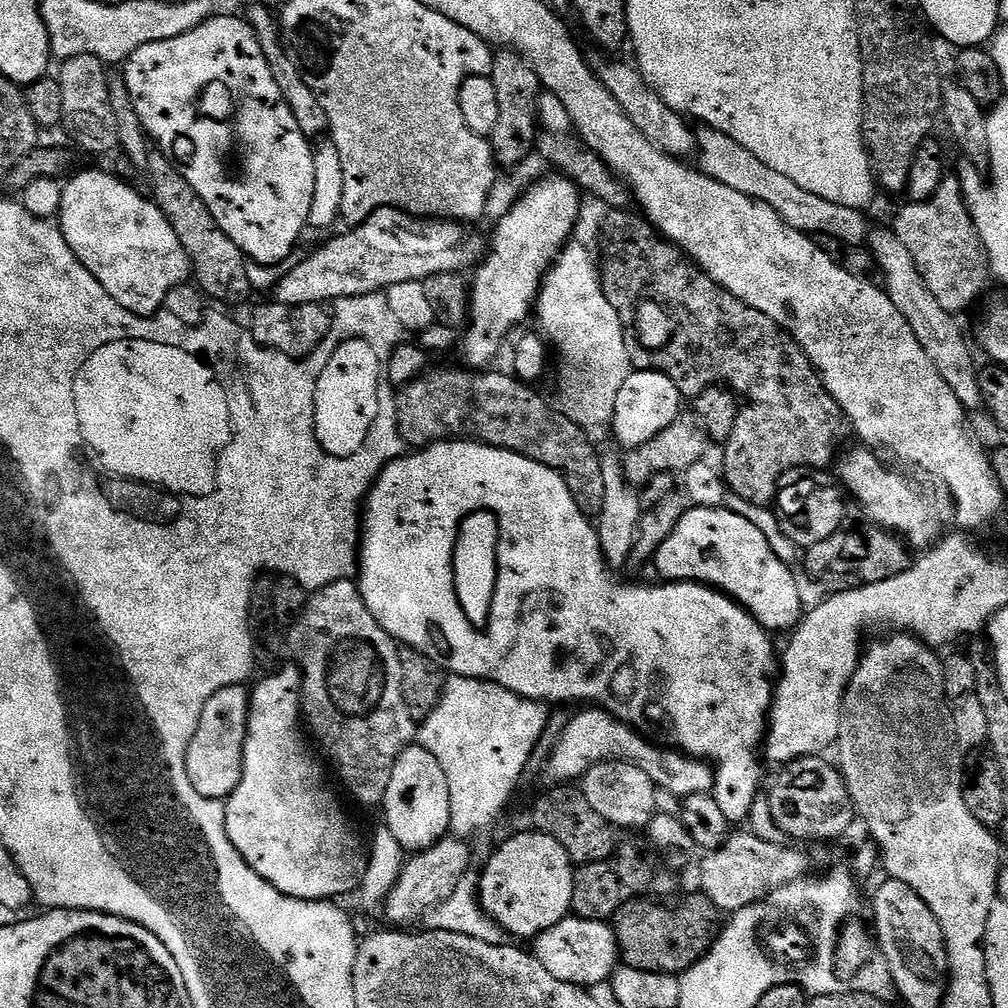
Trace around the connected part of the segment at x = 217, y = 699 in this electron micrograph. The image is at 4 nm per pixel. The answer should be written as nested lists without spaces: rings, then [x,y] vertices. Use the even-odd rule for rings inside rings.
[[[244,684],[223,688],[202,710],[198,730],[186,754],[186,774],[194,782],[194,790],[211,800],[227,801],[238,786],[244,769],[244,743],[248,733],[250,692]]]

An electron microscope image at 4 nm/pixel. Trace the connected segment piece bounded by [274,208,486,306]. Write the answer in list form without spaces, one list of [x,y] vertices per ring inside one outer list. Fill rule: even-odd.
[[[379,208],[358,225],[349,227],[345,236],[328,240],[313,256],[300,260],[276,284],[275,303],[323,305],[347,296],[383,293],[398,282],[428,280],[443,272],[463,273],[485,255],[486,244],[468,240],[461,225],[435,218],[417,218],[399,208]]]

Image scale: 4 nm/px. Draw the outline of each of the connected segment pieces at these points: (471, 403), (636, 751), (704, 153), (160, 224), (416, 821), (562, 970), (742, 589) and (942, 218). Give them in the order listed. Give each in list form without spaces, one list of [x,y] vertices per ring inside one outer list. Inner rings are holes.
[[[467,367],[460,368],[436,368],[425,370],[416,377],[415,380],[403,385],[396,392],[396,417],[400,423],[400,435],[403,436],[405,445],[411,446],[413,449],[419,450],[430,444],[439,444],[441,442],[451,442],[453,440],[470,440],[482,444],[489,444],[492,448],[504,448],[508,452],[516,452],[519,456],[530,458],[534,462],[538,462],[542,466],[546,466],[550,470],[554,470],[558,475],[564,478],[566,486],[570,490],[570,494],[574,498],[574,502],[584,511],[585,516],[589,518],[599,517],[601,510],[606,502],[606,482],[602,478],[602,456],[596,453],[596,448],[592,445],[592,440],[585,429],[579,428],[570,418],[566,418],[566,414],[560,411],[559,407],[547,404],[538,393],[535,387],[529,386],[525,381],[516,376],[507,376],[495,370],[469,370]]]
[[[580,710],[573,720],[569,719],[564,725],[564,733],[560,735],[560,741],[552,749],[552,758],[546,765],[546,773],[556,786],[568,786],[579,781],[586,773],[604,760],[625,760],[628,764],[637,764],[656,784],[657,789],[669,791],[673,796],[683,798],[690,794],[702,794],[712,792],[714,788],[714,772],[705,761],[697,760],[691,756],[685,756],[676,750],[663,752],[660,748],[655,748],[648,740],[643,740],[641,733],[629,724],[623,724],[609,712],[603,710]]]
[[[707,126],[695,129],[696,152],[700,161],[698,167],[710,178],[722,182],[722,186],[730,186],[730,190],[738,190],[738,194],[746,194],[746,198],[762,202],[770,206],[783,218],[789,228],[803,232],[805,236],[821,238],[829,236],[832,240],[844,244],[848,248],[859,248],[869,239],[870,223],[865,213],[858,208],[838,206],[838,202],[826,202],[826,198],[818,198],[818,194],[810,194],[810,190],[802,190],[795,182],[790,182],[778,170],[766,166],[762,158],[754,158],[746,146],[734,142],[722,130],[714,130]]]
[[[80,172],[69,184],[63,185],[62,206],[58,223],[70,250],[102,282],[106,294],[114,298],[135,316],[155,316],[164,307],[166,294],[185,283],[190,276],[190,257],[179,241],[178,234],[166,214],[147,195],[139,196],[128,184],[123,184],[108,172]]]
[[[409,746],[394,762],[394,770],[390,774],[390,786],[386,786],[386,798],[382,805],[384,820],[388,823],[391,839],[400,843],[401,849],[415,854],[425,848],[437,844],[449,835],[452,826],[452,784],[446,782],[446,774],[434,754],[430,754],[419,746]]]
[[[569,918],[550,926],[550,930],[535,937],[534,955],[556,979],[562,982],[591,986],[605,983],[618,967],[616,936],[611,923],[602,920]]]
[[[689,507],[682,522],[674,526],[674,534],[658,546],[654,563],[659,579],[664,582],[690,580],[693,584],[706,584],[731,596],[768,633],[787,633],[795,629],[802,619],[796,576],[780,561],[767,534],[754,521],[731,512],[730,508]]]
[[[945,175],[929,200],[917,200],[905,205],[896,216],[896,236],[902,238],[906,250],[910,250],[914,266],[918,266],[918,274],[922,274],[922,282],[926,282],[926,290],[934,294],[938,306],[947,312],[961,314],[980,295],[979,300],[989,291],[992,269],[988,266],[984,242],[964,201],[959,175]]]

